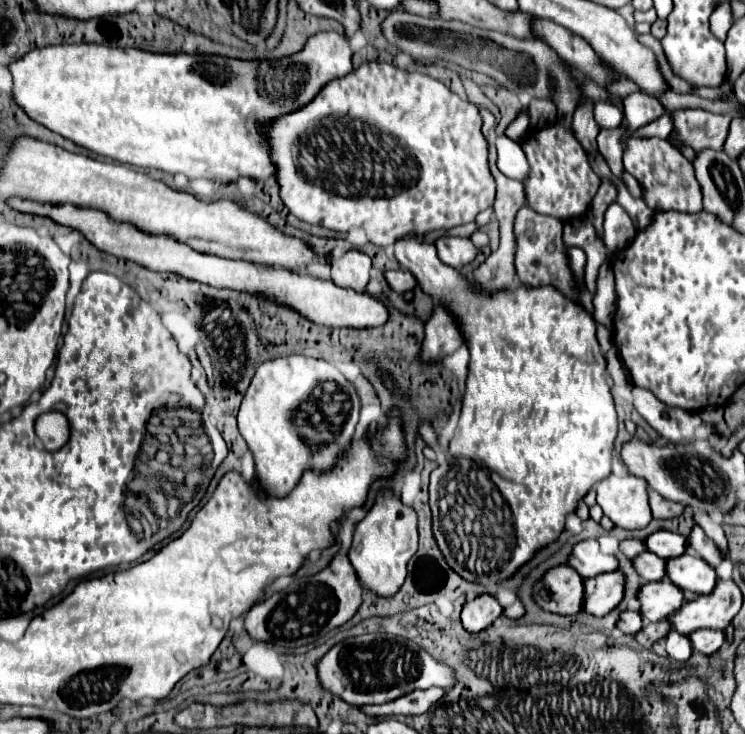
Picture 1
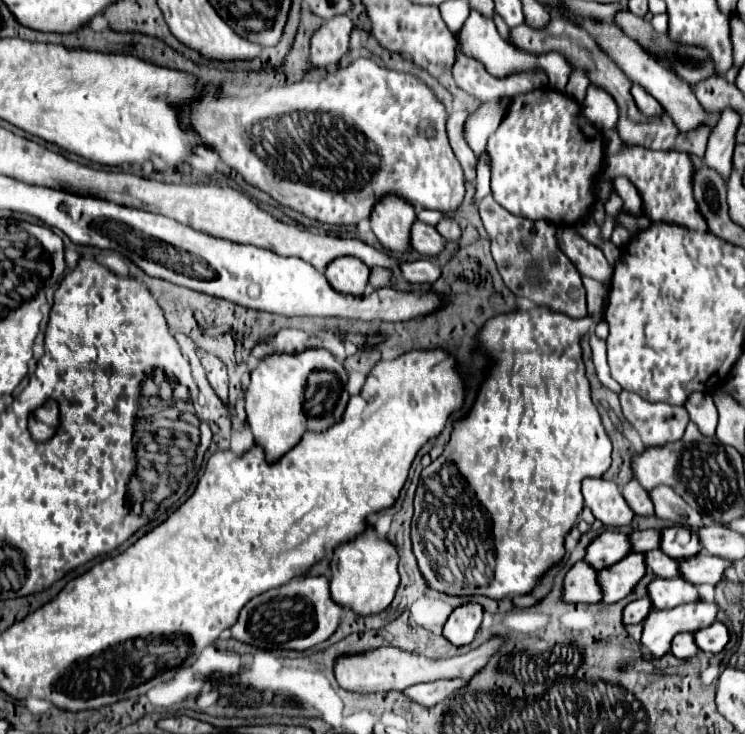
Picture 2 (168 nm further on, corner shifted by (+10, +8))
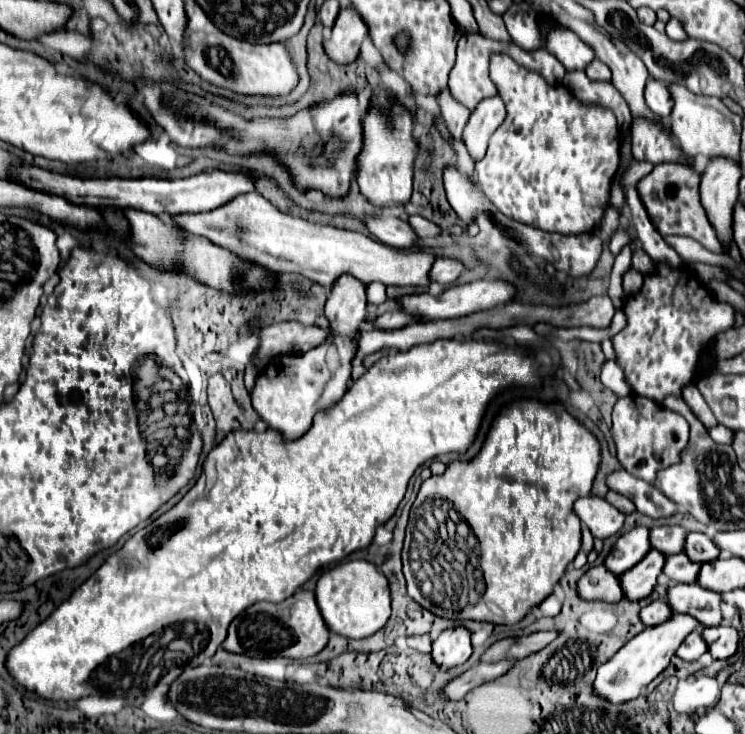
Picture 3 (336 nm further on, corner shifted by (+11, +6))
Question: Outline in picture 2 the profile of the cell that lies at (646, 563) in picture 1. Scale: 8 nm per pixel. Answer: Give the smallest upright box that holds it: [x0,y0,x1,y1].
[646,549,678,579]

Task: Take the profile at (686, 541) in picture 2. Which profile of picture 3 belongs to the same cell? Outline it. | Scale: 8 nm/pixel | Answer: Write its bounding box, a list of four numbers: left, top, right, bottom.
[685,533,719,563]

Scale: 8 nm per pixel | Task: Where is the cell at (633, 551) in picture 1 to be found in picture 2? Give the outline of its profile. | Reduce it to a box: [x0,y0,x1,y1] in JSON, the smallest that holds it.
[630,529,660,551]

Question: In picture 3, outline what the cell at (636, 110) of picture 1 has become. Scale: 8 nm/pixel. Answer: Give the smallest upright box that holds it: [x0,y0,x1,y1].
[645,81,673,119]

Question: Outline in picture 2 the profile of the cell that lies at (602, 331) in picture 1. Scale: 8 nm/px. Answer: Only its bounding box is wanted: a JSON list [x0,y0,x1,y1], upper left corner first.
[478,195,586,319]

